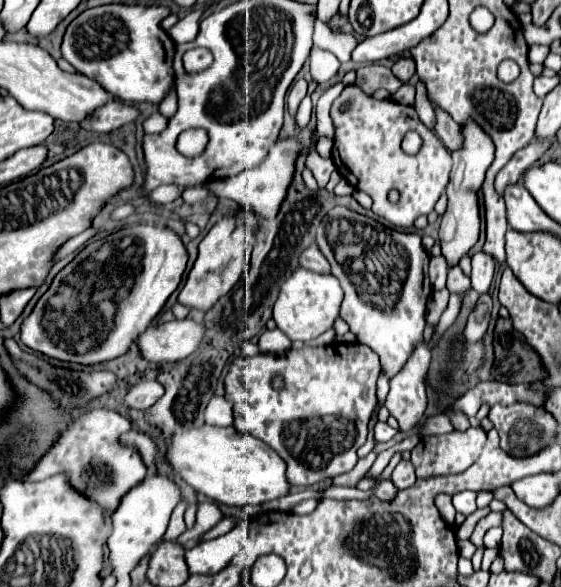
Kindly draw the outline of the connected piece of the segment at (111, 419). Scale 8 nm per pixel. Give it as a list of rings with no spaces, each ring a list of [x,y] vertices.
[[[90,410],[82,414],[70,430],[66,430],[54,448],[36,464],[36,468],[22,476],[24,480],[40,480],[60,472],[70,476],[70,484],[96,500],[110,514],[116,510],[120,498],[146,476],[146,466],[132,448],[120,446],[118,436],[130,430],[130,420],[116,410]]]

